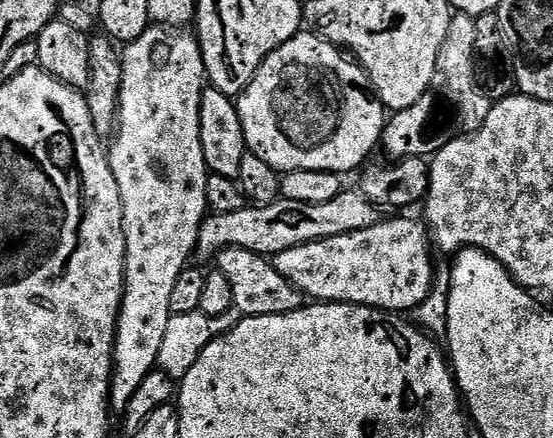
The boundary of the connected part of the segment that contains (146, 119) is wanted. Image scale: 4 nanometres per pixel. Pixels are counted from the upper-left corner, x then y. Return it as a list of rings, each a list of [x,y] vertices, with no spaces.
[[[150,26],[134,43],[124,48],[121,56],[123,85],[117,110],[117,126],[108,148],[111,173],[119,185],[123,205],[123,233],[125,234],[125,288],[121,312],[117,322],[117,336],[113,350],[113,380],[109,386],[112,410],[124,412],[135,389],[158,366],[159,349],[171,321],[171,292],[179,273],[190,266],[194,258],[201,223],[209,211],[207,181],[211,174],[199,141],[199,101],[207,86],[207,76],[201,47],[196,34],[185,29],[166,29]]]

